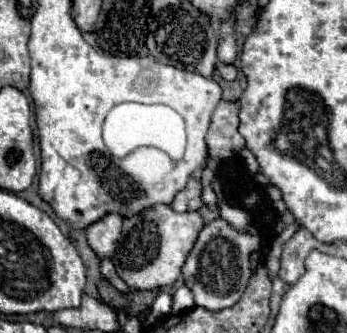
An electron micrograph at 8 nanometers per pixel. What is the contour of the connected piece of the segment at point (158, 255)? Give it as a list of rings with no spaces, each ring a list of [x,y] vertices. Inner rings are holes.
[[[156,204],[150,210],[140,212],[134,218],[124,220],[122,238],[118,250],[112,258],[120,278],[136,290],[156,290],[162,286],[172,286],[182,278],[182,264],[192,250],[204,222],[198,212],[178,214],[166,204]]]

